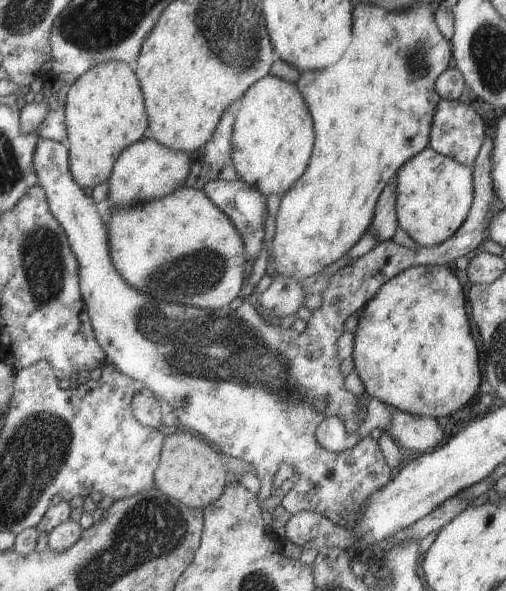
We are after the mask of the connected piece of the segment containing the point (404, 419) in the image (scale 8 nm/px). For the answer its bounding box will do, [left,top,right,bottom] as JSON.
[387,408,444,453]

